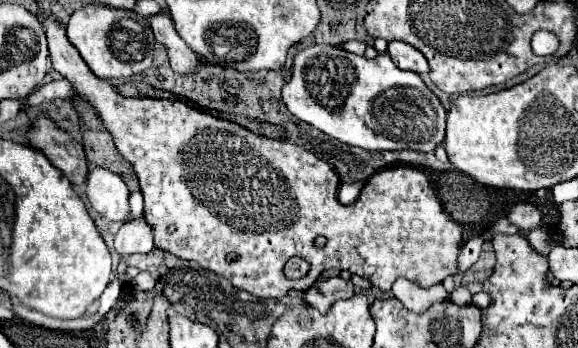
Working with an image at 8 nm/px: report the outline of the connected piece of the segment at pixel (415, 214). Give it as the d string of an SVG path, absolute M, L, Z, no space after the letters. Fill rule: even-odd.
M52 17L44 21L44 29L54 71L68 79L78 95L94 107L114 137L118 153L134 167L144 195L144 219L152 227L154 245L158 249L180 259L196 261L204 269L226 277L234 287L262 299L284 297L290 289L304 291L326 269L368 277L372 285L382 291L390 291L392 283L400 277L420 287L432 287L442 283L444 277L456 275L462 227L444 213L428 177L420 169L410 165L380 169L366 181L356 203L340 205L338 173L310 151L288 141L256 135L236 123L202 113L180 99L122 97L110 83L98 79L88 69L76 47L68 41L66 31L60 29ZM170 225L174 225L176 231L170 233ZM316 235L326 237L322 249L314 247ZM228 255L232 261L226 259ZM290 257L304 257L310 263L306 277L286 279L284 265Z

